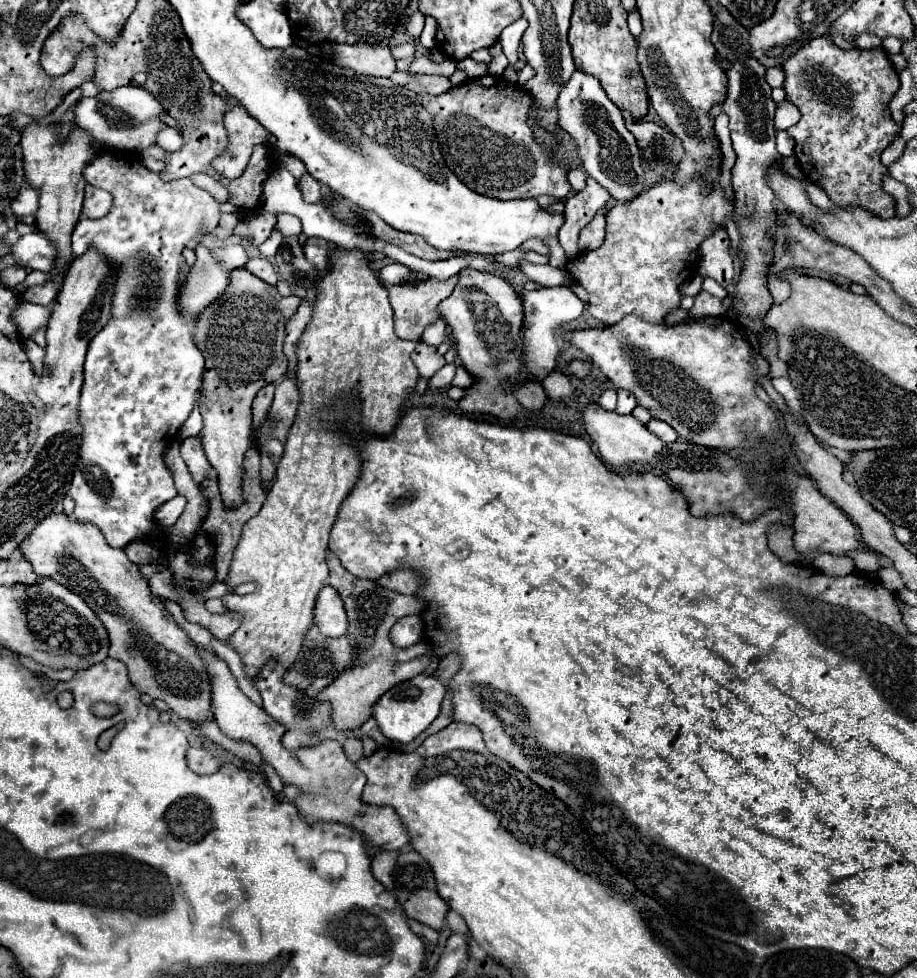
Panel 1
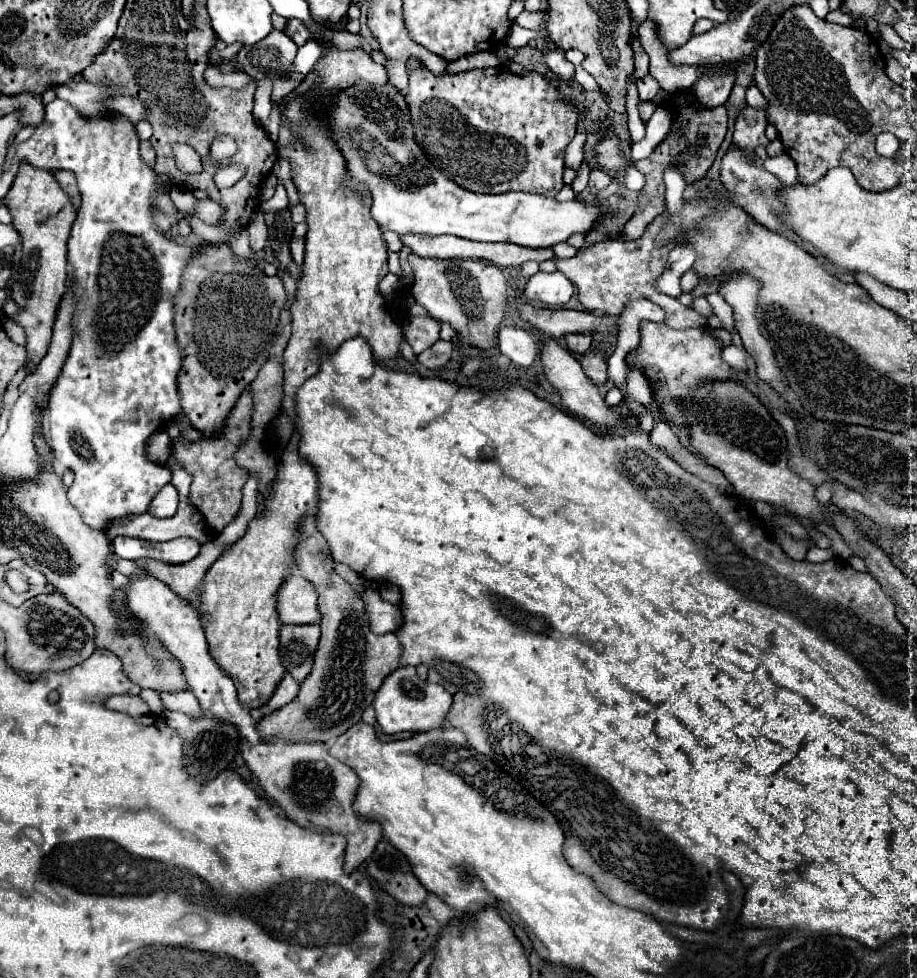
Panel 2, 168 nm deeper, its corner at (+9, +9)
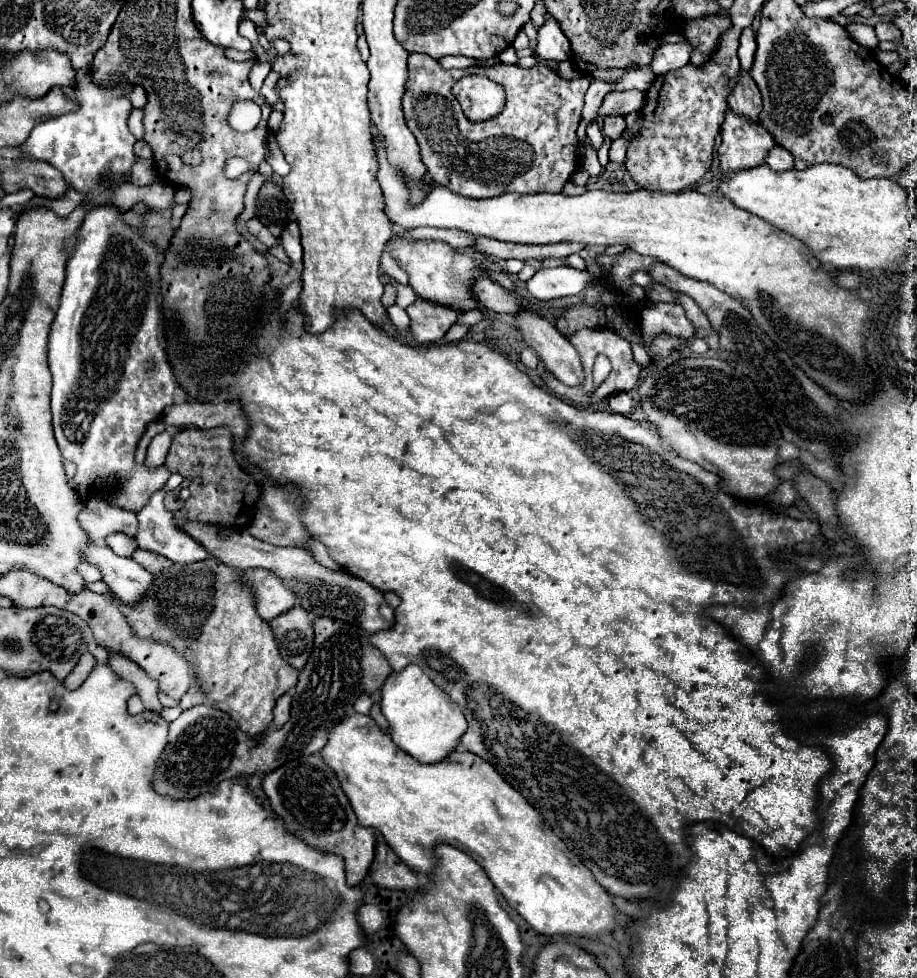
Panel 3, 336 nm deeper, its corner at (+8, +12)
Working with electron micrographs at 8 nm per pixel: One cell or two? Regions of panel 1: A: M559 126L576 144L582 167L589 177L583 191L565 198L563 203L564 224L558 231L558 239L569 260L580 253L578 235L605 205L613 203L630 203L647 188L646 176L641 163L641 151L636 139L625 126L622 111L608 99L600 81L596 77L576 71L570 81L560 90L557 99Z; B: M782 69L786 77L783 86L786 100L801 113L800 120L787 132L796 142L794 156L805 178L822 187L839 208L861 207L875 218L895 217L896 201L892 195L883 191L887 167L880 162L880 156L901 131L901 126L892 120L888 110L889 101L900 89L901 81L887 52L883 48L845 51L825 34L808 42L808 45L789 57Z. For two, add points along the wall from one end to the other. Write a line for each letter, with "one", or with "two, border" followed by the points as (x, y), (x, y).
A: two, border (589, 177), (593, 178), (610, 195), (612, 200)
B: one

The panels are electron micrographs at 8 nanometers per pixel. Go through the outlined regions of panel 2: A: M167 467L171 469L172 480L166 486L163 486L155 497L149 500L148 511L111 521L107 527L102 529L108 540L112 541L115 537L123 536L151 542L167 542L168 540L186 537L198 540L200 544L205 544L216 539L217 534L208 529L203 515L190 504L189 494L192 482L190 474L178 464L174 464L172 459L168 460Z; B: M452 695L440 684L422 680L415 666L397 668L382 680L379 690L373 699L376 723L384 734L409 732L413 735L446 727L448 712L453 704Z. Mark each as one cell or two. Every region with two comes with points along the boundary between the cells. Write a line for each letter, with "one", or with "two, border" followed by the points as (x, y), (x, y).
A: two, border (169, 483), (177, 491), (179, 498), (174, 514), (157, 517), (146, 512)
B: one

